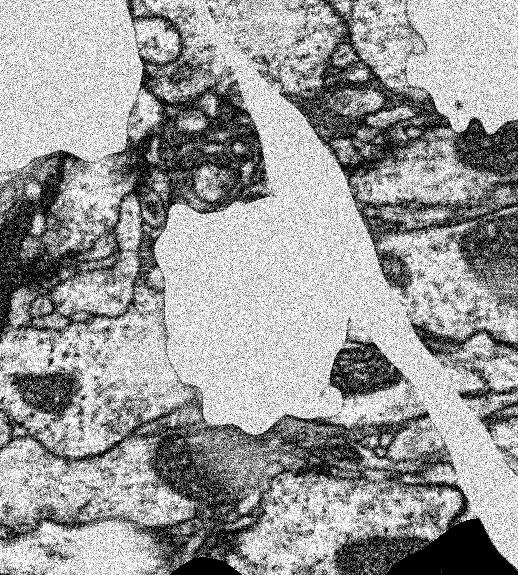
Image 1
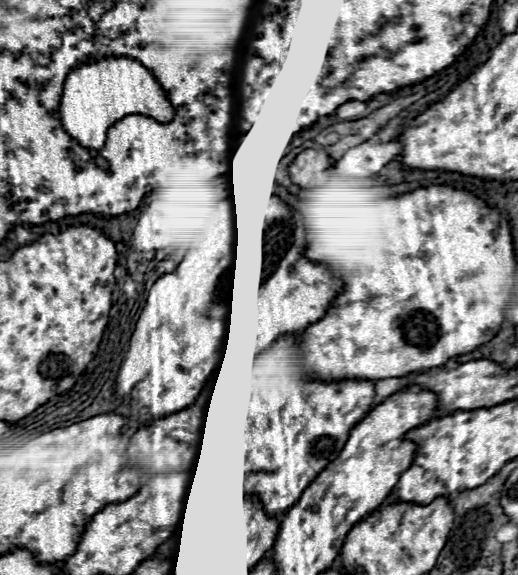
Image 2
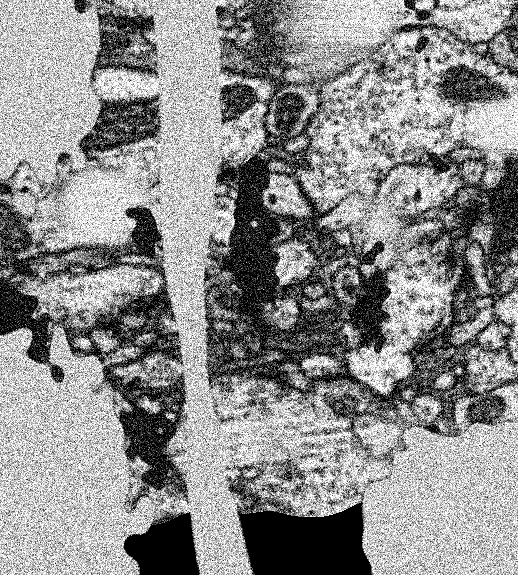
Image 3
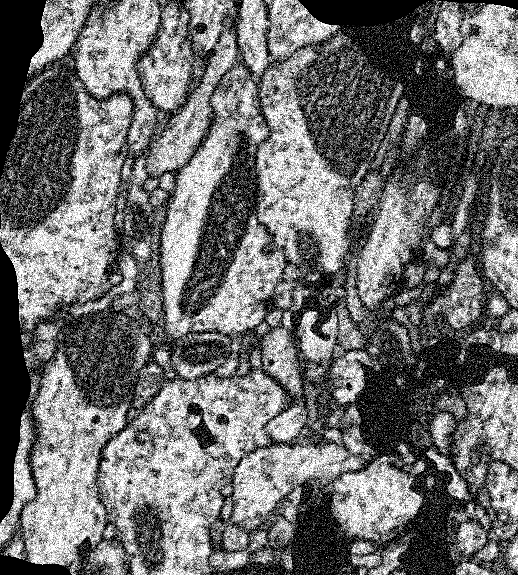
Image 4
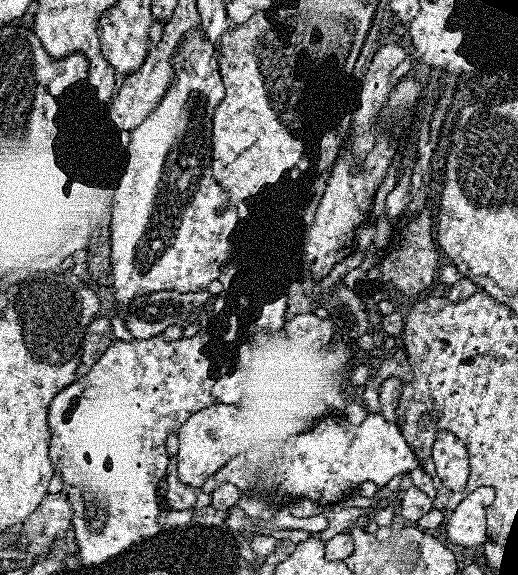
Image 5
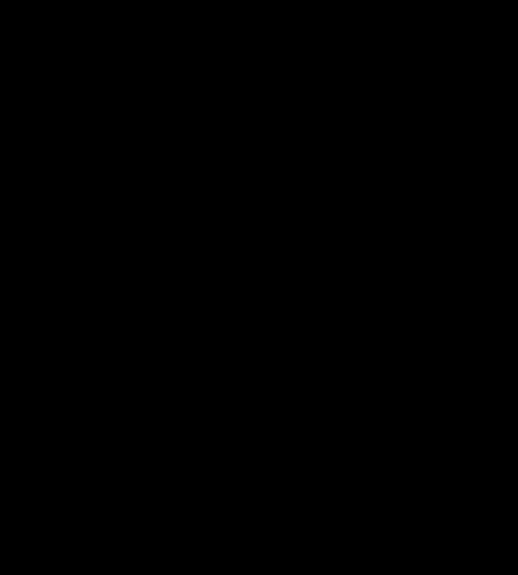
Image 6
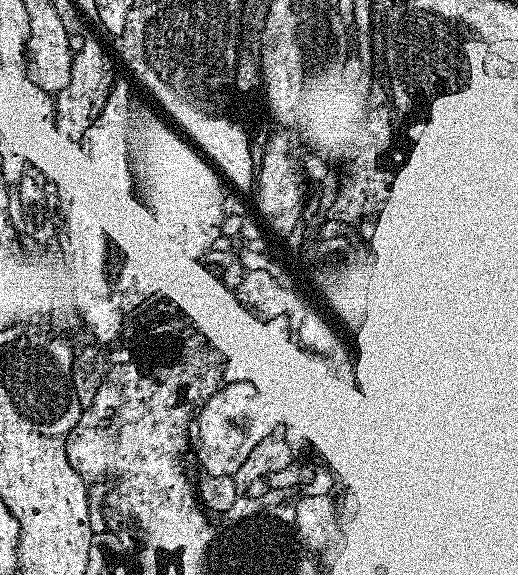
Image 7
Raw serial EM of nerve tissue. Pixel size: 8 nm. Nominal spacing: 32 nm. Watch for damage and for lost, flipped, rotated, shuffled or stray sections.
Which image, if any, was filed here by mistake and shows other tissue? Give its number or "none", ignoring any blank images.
2

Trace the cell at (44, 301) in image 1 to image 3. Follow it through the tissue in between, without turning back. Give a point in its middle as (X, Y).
(472, 171)

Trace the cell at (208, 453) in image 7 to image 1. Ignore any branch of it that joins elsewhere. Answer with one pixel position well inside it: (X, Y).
(106, 293)

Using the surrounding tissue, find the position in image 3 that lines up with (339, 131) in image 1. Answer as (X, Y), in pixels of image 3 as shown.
(171, 341)

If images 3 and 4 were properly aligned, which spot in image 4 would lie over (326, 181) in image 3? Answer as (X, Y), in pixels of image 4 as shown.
(262, 396)

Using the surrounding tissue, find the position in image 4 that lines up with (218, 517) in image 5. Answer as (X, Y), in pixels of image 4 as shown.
(274, 556)

